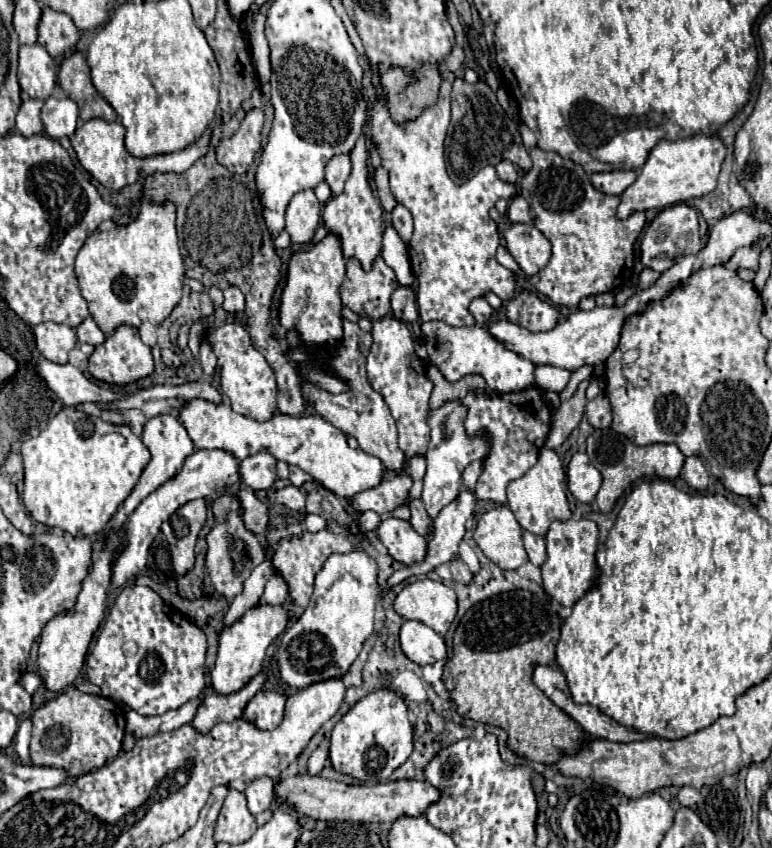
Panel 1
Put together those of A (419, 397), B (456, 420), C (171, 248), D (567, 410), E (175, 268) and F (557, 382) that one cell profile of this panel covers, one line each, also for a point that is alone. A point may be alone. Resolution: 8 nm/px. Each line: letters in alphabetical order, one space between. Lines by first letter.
A
B
C E
D
F

